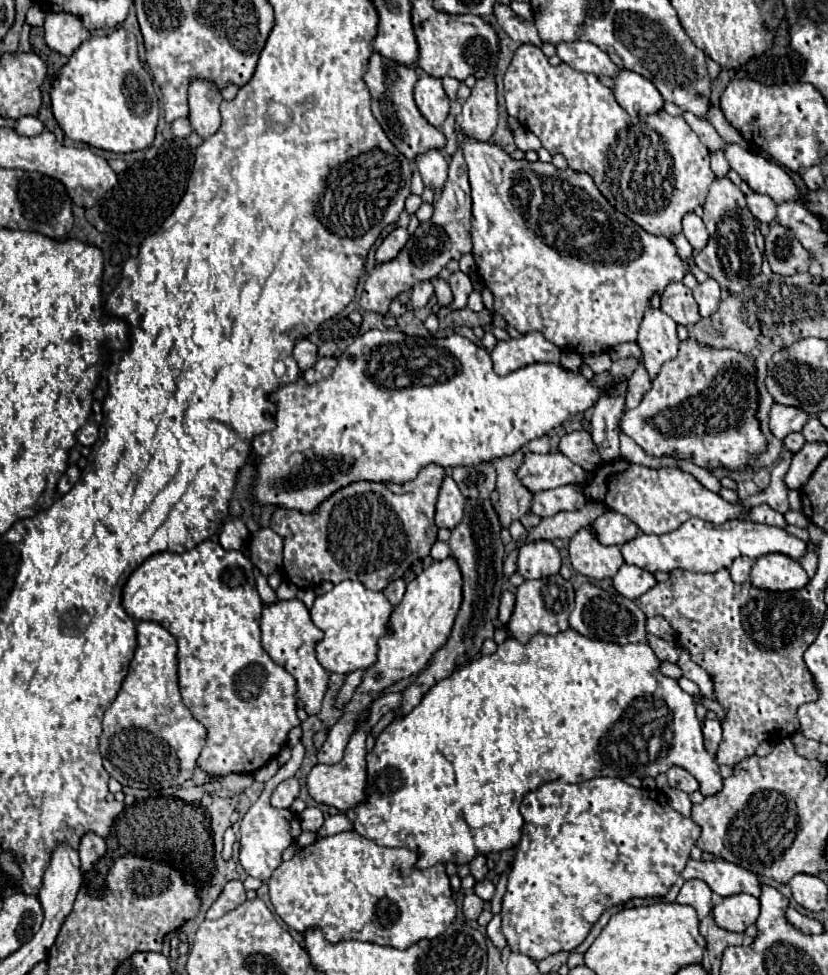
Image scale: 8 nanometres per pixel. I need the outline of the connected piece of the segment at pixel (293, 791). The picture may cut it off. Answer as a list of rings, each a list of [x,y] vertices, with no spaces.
[[[290,777],[286,781],[282,781],[274,791],[272,791],[272,799],[270,803],[278,809],[288,809],[292,805],[292,801],[298,797],[300,793],[300,781],[296,777]]]

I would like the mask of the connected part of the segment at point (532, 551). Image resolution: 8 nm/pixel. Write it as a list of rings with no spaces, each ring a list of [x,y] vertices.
[[[550,541],[522,545],[518,553],[518,573],[524,579],[542,579],[560,571],[560,551]]]

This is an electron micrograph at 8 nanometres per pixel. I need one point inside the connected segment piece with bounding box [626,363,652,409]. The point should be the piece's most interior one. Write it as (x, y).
(639, 383)

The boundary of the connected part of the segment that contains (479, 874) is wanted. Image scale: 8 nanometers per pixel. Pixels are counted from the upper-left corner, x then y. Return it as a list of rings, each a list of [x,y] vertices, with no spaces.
[[[478,855],[470,861],[470,869],[472,869],[472,875],[476,881],[482,881],[484,875],[488,873],[488,867],[486,867],[486,855]]]

